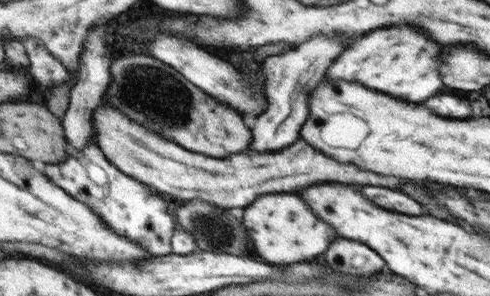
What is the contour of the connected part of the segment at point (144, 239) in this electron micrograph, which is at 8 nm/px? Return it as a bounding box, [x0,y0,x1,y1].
[44,135,177,257]

